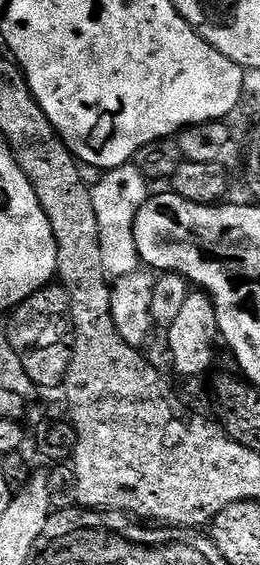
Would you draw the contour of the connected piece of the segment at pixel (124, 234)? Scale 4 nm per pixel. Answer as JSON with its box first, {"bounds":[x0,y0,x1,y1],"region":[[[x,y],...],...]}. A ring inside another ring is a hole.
{"bounds":[91,165,151,280],"region":[[[132,165],[106,171],[100,178],[97,184],[92,184],[91,190],[95,213],[99,217],[99,245],[103,253],[103,269],[110,280],[114,280],[142,266],[139,249],[135,245],[135,217],[142,205],[149,200],[151,183]]]}

